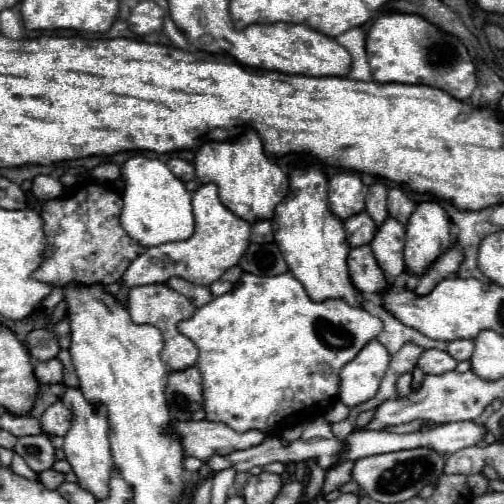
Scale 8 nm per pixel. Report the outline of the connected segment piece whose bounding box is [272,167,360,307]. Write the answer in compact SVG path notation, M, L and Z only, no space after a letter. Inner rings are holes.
M310 167L300 175L294 175L288 197L276 207L274 219L274 241L280 247L290 273L304 285L312 301L344 299L352 307L360 307L356 287L352 287L348 275L348 243L342 221L328 209L328 179L326 175Z

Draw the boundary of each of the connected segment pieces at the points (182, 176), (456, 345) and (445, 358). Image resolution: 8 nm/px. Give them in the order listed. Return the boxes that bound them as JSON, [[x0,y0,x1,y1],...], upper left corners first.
[[168,157,194,183],[446,339,474,361],[418,349,456,375]]

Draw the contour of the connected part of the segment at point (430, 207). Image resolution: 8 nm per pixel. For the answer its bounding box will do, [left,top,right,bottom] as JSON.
[406,201,452,275]

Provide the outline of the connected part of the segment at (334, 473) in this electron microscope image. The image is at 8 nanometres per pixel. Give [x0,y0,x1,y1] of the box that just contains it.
[322,461,354,495]

